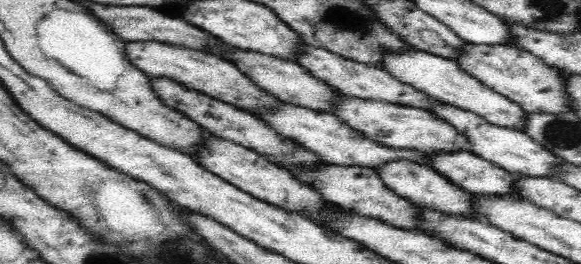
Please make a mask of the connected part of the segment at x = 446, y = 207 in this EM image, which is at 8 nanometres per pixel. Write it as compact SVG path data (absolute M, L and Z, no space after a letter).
M390 162L386 166L374 168L382 177L384 185L395 195L412 201L421 210L433 210L445 216L457 216L468 220L481 220L474 207L474 196L466 189L454 184L444 175L438 173L430 166L420 166L411 162Z

